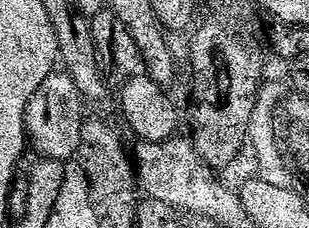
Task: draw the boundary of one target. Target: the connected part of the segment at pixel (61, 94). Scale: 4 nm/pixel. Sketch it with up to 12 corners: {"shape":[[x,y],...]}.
{"shape":[[49,74],[26,109],[26,137],[61,163],[80,148],[84,107],[70,74]]}

